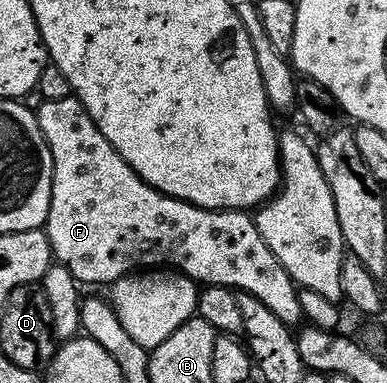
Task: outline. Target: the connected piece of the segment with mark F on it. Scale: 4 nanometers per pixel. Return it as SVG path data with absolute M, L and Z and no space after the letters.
M72 94L59 101L41 99L35 107L37 124L51 149L53 180L51 181L51 205L43 228L53 250L54 260L62 263L78 281L78 284L105 283L112 285L117 279L136 272L138 269L172 269L180 271L198 285L210 287L223 285L238 293L259 297L279 321L291 329L302 326L301 299L299 288L292 277L279 265L279 257L271 253L267 241L259 233L252 214L244 210L212 211L206 207L196 207L182 199L176 199L155 190L143 181L115 153L111 141L99 133L95 121L83 109L83 105Z

